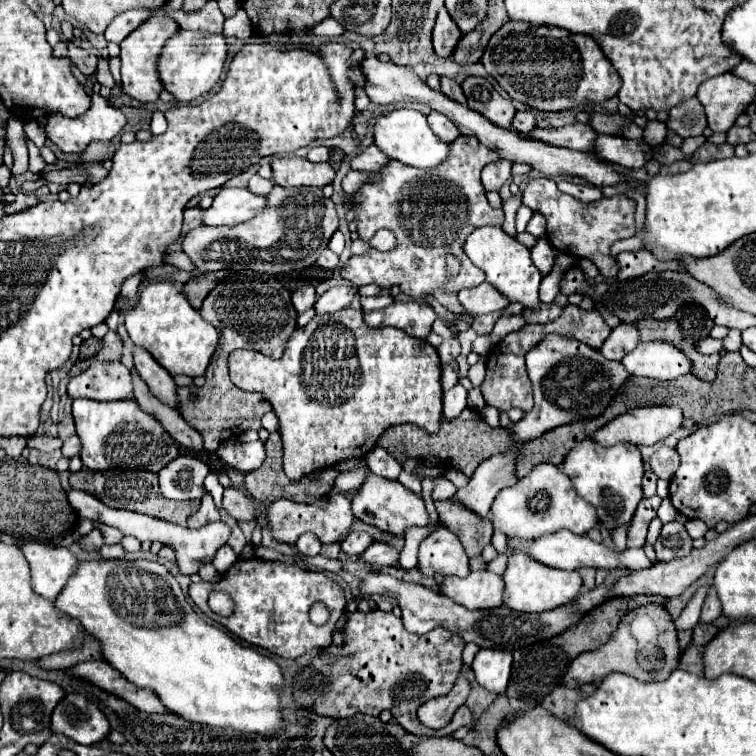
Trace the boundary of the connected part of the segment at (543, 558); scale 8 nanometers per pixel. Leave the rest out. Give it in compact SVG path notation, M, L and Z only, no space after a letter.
M562 529L562 531L556 531L552 535L536 539L526 553L532 555L532 559L536 559L544 565L550 565L550 567L558 567L558 569L594 567L594 569L628 569L628 571L636 571L636 569L648 569L652 565L652 561L644 555L642 549L612 551L606 545L592 541L588 535L574 535L568 529Z

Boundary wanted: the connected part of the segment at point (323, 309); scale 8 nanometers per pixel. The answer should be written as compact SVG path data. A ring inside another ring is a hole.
M342 285L342 287L332 287L330 291L326 291L314 305L316 313L322 315L322 313L334 313L334 311L340 311L344 307L350 307L350 303L354 301L354 297L358 297L358 287L348 287L348 285Z

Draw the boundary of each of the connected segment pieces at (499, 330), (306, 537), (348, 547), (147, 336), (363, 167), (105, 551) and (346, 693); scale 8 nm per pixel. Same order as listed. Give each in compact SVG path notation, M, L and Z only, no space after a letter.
M512 315L512 317L500 317L498 321L496 321L496 325L494 325L494 329L492 329L492 333L490 333L490 339L492 339L492 343L496 345L498 341L502 341L508 333L512 333L512 331L518 331L522 325L526 325L526 321L524 321L524 317L522 315Z
M304 533L304 535L300 535L300 539L296 541L296 549L298 549L302 555L318 555L320 549L322 549L322 543L320 543L320 539L316 539L316 535Z
M350 531L348 537L342 541L342 551L346 555L362 555L368 545L372 545L374 539L364 531Z
M152 281L146 285L138 305L126 311L126 329L130 339L144 347L170 375L188 377L204 375L220 339L218 331L200 317L170 281Z
M370 145L360 155L352 159L352 169L358 171L382 171L388 165L388 155L384 155L376 145Z
M102 545L98 549L98 553L100 553L102 559L120 559L120 557L124 557L124 549L120 545Z
M372 609L370 613L348 613L348 623L344 629L344 645L336 647L330 645L322 651L320 657L316 657L310 665L304 667L304 671L294 679L294 695L296 695L296 705L312 709L314 713L320 715L330 715L330 717L350 717L354 713L366 713L378 717L382 709L390 709L392 717L410 733L414 735L432 735L432 737L444 737L452 735L456 729L464 725L472 725L472 711L462 705L456 709L454 717L450 723L444 727L444 731L434 731L422 725L416 717L418 707L434 699L438 695L448 695L460 669L462 669L462 649L464 649L464 639L454 635L452 631L444 627L436 627L430 633L416 635L404 629L402 619L396 617L394 613L384 613L380 609Z

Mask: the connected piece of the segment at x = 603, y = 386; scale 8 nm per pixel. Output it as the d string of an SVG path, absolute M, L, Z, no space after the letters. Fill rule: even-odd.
M548 335L544 343L528 351L526 369L534 389L534 407L510 427L518 443L524 443L524 439L530 441L566 423L600 417L616 397L616 391L630 377L620 361L608 361L600 351L558 335Z

